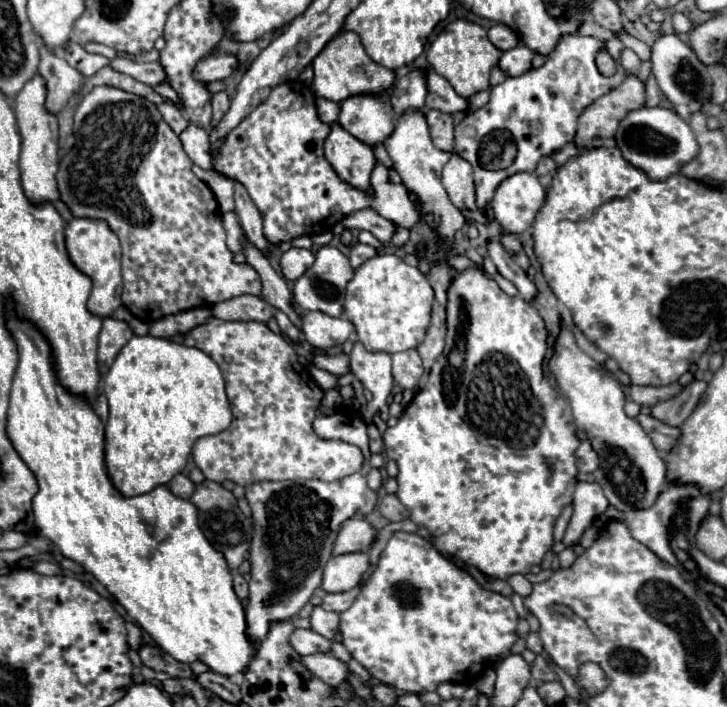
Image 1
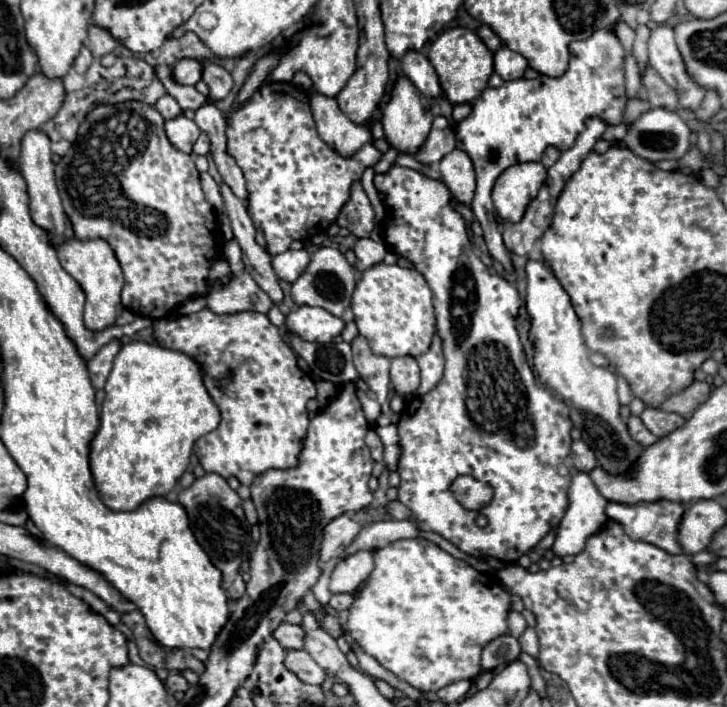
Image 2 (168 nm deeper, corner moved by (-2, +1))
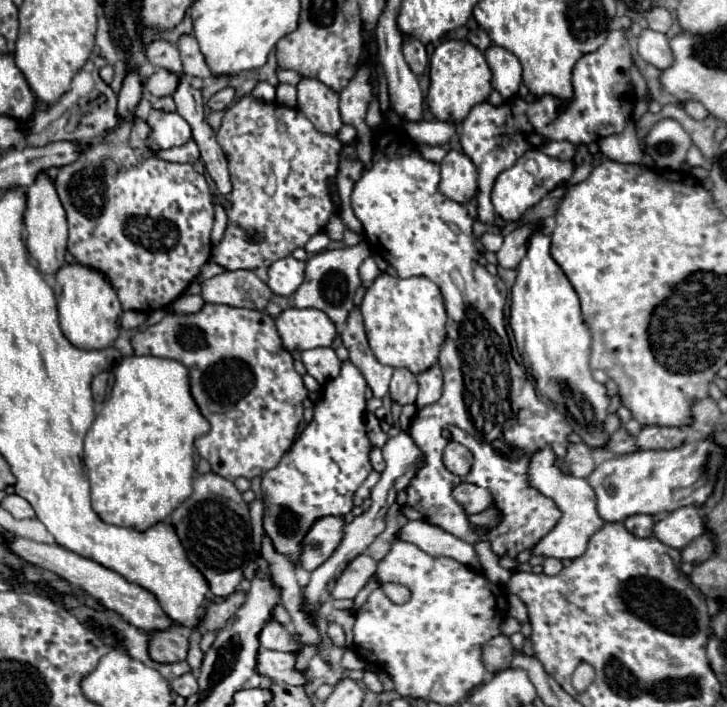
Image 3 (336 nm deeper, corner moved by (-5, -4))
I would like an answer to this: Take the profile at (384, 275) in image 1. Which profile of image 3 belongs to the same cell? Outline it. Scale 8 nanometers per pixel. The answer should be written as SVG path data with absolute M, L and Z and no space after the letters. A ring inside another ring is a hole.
M381 273L365 291L361 315L373 355L383 365L407 367L415 375L437 363L445 339L445 305L439 287L427 277L391 277Z

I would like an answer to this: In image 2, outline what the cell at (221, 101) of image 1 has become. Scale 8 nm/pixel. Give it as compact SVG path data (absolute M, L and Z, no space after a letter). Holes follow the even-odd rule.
M202 60L202 80L208 84L210 98L214 98L214 100L226 98L234 84L232 76L222 66L218 66L210 60Z

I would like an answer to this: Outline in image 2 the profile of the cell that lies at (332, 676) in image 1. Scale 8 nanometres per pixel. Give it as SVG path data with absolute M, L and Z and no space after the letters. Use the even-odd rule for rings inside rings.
M286 650L284 666L306 684L322 684L326 678L326 672L304 650Z

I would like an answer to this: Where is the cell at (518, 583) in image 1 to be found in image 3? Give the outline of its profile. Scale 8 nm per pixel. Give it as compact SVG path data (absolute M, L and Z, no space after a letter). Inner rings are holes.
M407 521L397 535L399 541L407 541L407 543L415 543L419 549L423 549L425 553L433 555L433 557L451 557L475 571L481 569L481 561L475 553L475 549L453 537L451 533L445 533L439 527L429 525L427 521Z

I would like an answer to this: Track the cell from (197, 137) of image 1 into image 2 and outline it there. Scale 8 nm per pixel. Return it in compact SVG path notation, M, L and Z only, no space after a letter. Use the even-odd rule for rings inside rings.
M184 114L176 116L176 118L170 118L164 122L164 128L166 128L166 136L168 140L182 152L190 154L190 148L194 144L194 140L200 136L200 130L198 126L194 124L194 120L188 120Z

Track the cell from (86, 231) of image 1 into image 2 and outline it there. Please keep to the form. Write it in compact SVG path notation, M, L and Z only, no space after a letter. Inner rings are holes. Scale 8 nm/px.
M66 240L58 248L58 260L62 268L80 284L80 288L86 294L86 306L84 306L84 326L92 332L100 332L116 322L118 310L120 310L120 292L124 284L122 268L112 252L112 248L104 240Z

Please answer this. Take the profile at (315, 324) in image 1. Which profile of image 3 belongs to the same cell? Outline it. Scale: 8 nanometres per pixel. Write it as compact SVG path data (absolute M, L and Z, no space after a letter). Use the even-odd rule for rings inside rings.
M285 309L275 319L275 325L289 351L329 347L337 337L337 327L319 309Z

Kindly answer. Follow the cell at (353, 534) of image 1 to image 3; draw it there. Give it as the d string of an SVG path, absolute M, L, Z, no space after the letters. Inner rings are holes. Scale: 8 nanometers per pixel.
M323 517L303 539L303 555L299 559L305 571L315 571L337 549L343 537L345 521L341 517Z

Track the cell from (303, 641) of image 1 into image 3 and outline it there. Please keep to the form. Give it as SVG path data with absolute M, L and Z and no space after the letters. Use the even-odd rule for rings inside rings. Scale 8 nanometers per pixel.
M269 621L265 625L265 629L259 633L259 643L261 643L261 647L273 649L273 651L291 651L291 653L297 653L301 649L297 637L291 635L277 621Z

